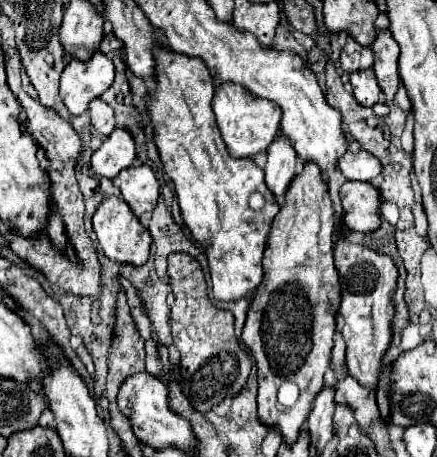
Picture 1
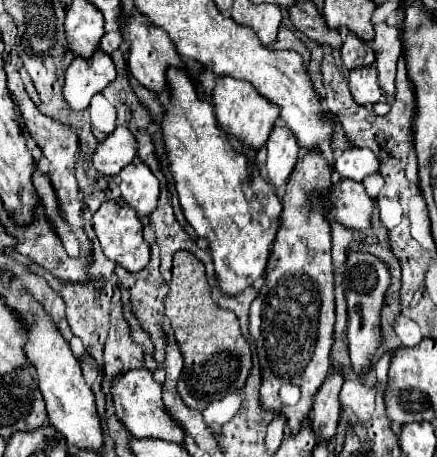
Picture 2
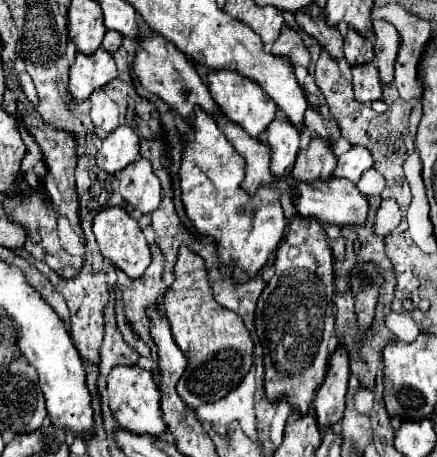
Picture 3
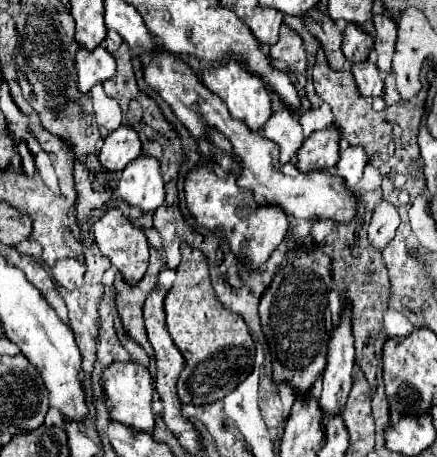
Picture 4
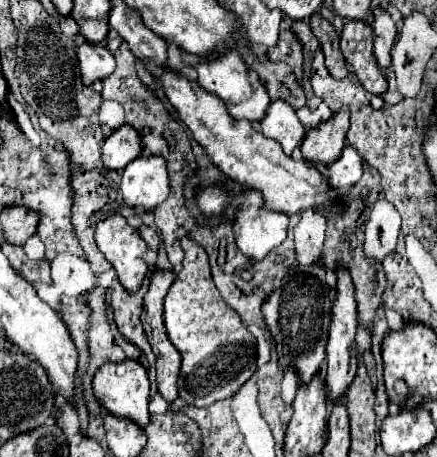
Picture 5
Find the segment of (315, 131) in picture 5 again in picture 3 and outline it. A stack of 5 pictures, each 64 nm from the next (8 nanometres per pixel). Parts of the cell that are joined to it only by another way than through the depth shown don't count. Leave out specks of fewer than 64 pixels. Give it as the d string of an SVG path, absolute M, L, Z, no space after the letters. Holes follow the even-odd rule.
M312 138L310 146L298 152L296 164L292 168L292 178L296 182L330 180L336 168L336 158L332 156L332 144L324 138Z

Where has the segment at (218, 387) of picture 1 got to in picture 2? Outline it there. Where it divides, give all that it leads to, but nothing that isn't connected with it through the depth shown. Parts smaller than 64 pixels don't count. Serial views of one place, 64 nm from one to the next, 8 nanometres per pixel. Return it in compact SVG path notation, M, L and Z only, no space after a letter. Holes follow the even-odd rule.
M178 250L174 254L170 294L166 296L164 304L184 358L184 368L178 380L178 394L182 400L190 408L202 412L208 404L238 392L250 374L250 344L240 334L236 314L212 302L204 264L194 254L186 250Z

